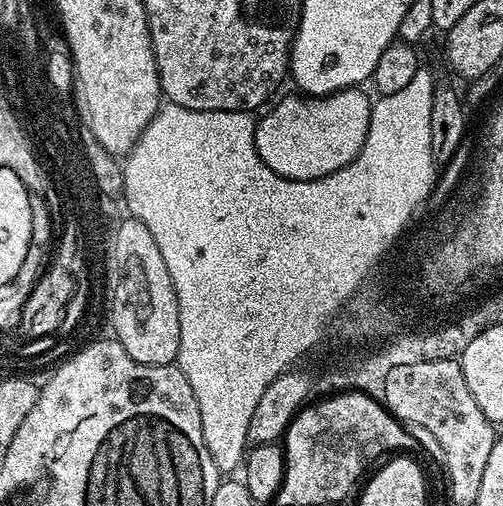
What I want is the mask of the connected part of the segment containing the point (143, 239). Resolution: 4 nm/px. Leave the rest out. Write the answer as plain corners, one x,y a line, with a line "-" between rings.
128,216
115,229
105,249
107,269
105,281
111,284
111,325
115,328
114,340
125,347
125,351
137,363
146,365
170,365
178,358
181,343
181,323
177,295
157,251
157,239
145,223

